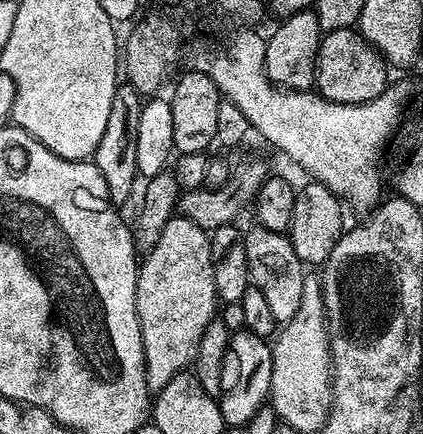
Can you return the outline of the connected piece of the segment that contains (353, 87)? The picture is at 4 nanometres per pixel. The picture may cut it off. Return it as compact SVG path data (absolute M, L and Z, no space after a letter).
M357 28L332 29L318 42L318 59L314 63L314 85L324 100L336 104L364 104L386 91L387 62Z

